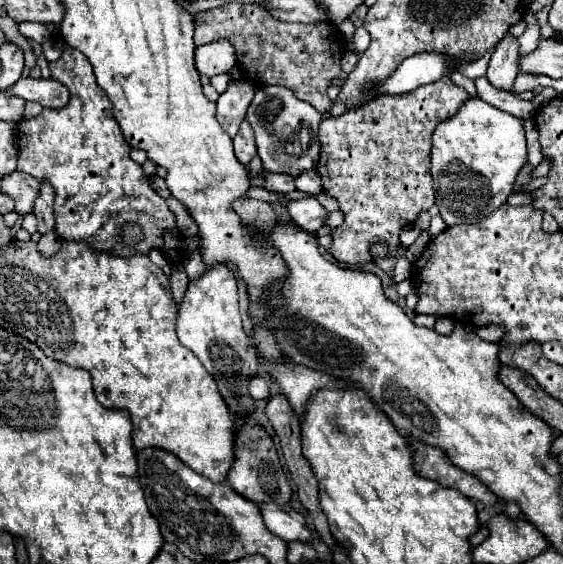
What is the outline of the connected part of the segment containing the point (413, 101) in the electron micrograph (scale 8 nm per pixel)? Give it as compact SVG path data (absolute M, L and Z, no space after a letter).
M442 76L440 80L420 86L414 92L400 96L380 96L362 108L348 110L342 116L328 116L320 122L318 138L322 152L316 170L322 176L324 190L340 202L340 210L346 216L344 224L332 232L332 256L336 260L348 264L370 262L370 244L376 240L390 242L390 254L396 254L398 234L402 228L412 224L420 212L434 204L434 186L430 174L432 132L436 124L452 116L464 100L468 100L468 92L456 86L448 76Z

